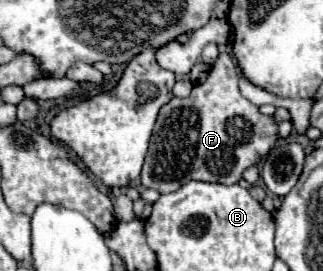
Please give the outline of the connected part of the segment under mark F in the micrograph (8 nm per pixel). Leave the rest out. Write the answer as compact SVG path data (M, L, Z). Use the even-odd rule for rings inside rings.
M219 54L205 84L193 88L189 98L171 98L159 112L149 152L141 170L141 184L169 194L189 180L237 184L245 168L259 164L277 142L277 124L263 116L237 88L239 68L231 54Z

